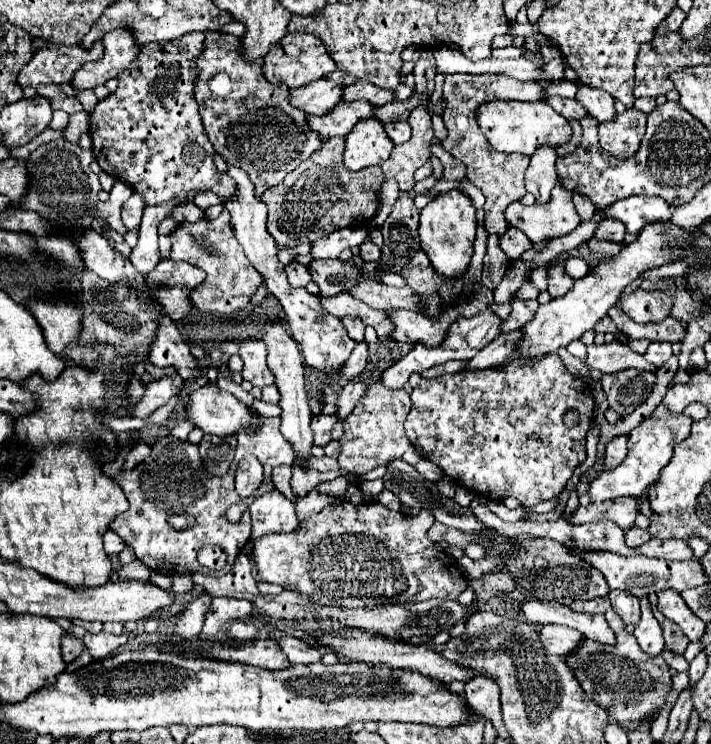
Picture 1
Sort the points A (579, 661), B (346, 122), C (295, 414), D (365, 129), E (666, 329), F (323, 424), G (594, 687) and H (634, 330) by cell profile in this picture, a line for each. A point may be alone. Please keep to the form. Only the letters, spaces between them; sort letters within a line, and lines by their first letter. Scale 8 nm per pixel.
A G
B
C
D
E H
F

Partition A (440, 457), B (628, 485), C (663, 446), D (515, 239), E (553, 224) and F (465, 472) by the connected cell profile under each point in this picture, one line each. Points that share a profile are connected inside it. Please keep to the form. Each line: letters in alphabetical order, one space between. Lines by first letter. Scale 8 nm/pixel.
A F
B C
D
E

